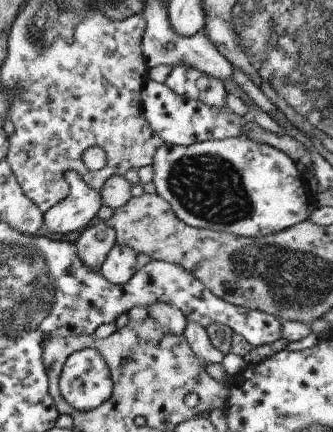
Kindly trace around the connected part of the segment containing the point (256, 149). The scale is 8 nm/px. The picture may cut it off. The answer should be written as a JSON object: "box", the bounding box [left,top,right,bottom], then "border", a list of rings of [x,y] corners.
{"box":[150,136,317,238],"border":[[[243,136],[224,140],[209,139],[191,146],[163,143],[154,152],[150,166],[155,194],[170,206],[178,220],[190,227],[249,238],[267,236],[307,220],[310,212],[317,208],[315,193],[303,184],[294,161],[276,148],[258,144]]]}

